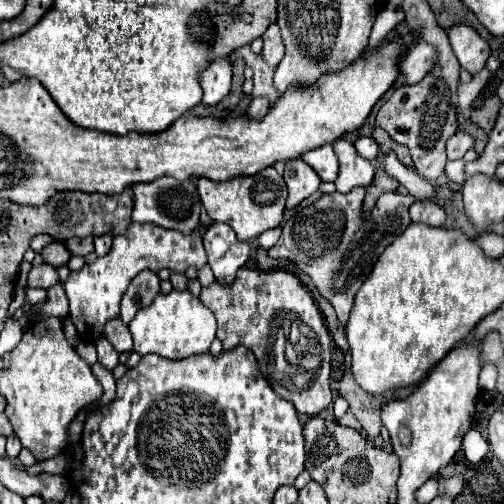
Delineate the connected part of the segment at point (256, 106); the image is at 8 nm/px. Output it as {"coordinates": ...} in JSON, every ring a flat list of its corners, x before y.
{"coordinates":[[254,98,246,110,246,116,250,120,262,120,264,114,270,110,270,104,268,104,268,98]]}

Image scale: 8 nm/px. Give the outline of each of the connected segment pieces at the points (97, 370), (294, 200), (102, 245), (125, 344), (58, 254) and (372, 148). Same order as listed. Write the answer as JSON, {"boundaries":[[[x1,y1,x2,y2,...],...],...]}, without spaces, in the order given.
{"boundaries":[[[98,362,92,366,92,372,94,372,96,380,98,380,98,382,102,384,102,388,104,388,102,398,100,398,98,402,94,402,96,408,102,408,102,406,106,406,106,404,110,404,110,402,114,400,114,396,116,396,116,380,114,380,112,372,110,372,108,368,104,368,102,364,98,364]],[[290,160,290,162,286,162,284,182,288,186,288,202,286,202,286,208,292,210,302,200,306,200,308,196,312,196,318,190,318,186,320,186,322,180,302,160]],[[94,236,94,252,98,257,102,257,108,252,112,246,112,236]],[[112,318,106,322,104,326,104,336,108,338,108,342,114,346,116,352,130,352,132,350,132,336,126,324,122,324,120,318]],[[62,242,48,244,40,254,42,254,42,260,54,268,60,268,70,260,70,252,66,250,66,246]],[[362,136,362,138,358,138,358,140,354,142,354,146,356,146,356,150,358,150,364,158,368,158,368,160,372,160,372,158,378,156,378,144,374,142,374,138]]]}

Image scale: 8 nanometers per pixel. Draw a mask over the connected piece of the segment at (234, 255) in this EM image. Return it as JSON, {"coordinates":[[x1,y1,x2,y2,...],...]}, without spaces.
{"coordinates":[[214,222,204,234,204,248,208,254,208,266,212,268,220,284,232,284,236,272,250,258,250,242,236,238,228,224]]}

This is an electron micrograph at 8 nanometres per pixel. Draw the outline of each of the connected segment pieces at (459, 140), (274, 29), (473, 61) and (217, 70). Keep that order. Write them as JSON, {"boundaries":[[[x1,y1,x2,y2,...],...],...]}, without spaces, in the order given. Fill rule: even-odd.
{"boundaries":[[[456,132,454,136,450,136,450,140,446,142,446,152,448,152,448,160,458,160,462,158,474,144,474,138,466,132]],[[270,24,270,28,262,34,262,42,264,46,262,46,260,56,266,60,268,66,274,68,284,56,284,42,280,38,280,30,276,24]],[[466,24,452,26,448,30,448,38,460,66,470,74,478,74,484,68,486,58,490,56,490,46,486,44,486,40,482,40,478,32]],[[228,58,214,60,202,74,200,84,204,90,204,104,218,104,228,92,230,92,230,78,232,78,232,66]]]}

